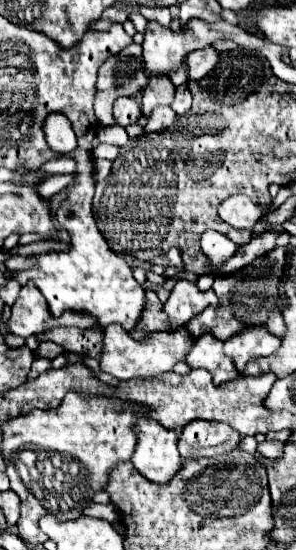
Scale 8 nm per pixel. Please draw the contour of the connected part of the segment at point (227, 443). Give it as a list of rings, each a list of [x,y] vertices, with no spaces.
[[[198,419],[182,429],[178,449],[184,459],[200,459],[200,457],[224,455],[236,449],[238,443],[240,435],[230,425]]]

